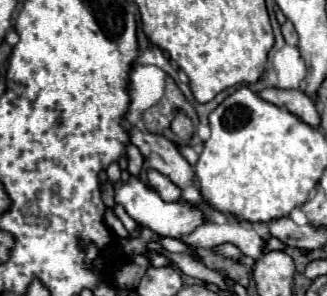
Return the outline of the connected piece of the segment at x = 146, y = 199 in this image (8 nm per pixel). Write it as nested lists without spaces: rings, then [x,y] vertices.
[[[130,178],[128,182],[120,182],[116,184],[114,190],[114,198],[116,202],[120,202],[126,212],[140,224],[146,226],[162,236],[172,236],[172,238],[180,238],[184,234],[190,234],[196,226],[202,224],[202,212],[192,208],[188,202],[178,200],[178,202],[162,202],[160,196],[156,192],[150,192],[138,178]]]

